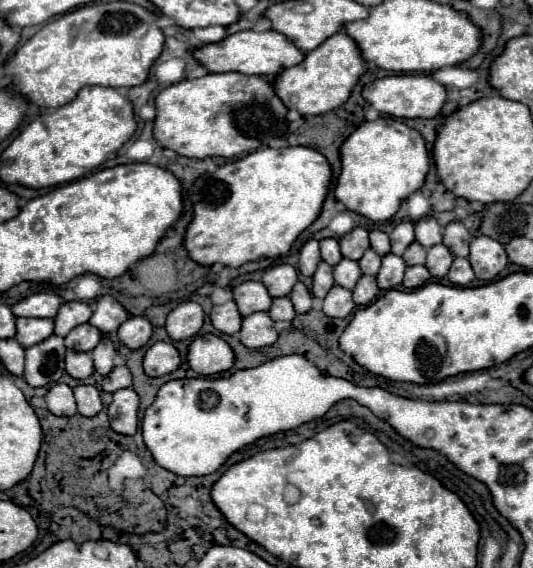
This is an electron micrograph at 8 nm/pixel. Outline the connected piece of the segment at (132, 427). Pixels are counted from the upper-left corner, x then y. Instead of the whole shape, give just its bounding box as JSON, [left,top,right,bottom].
[108,389,138,435]

